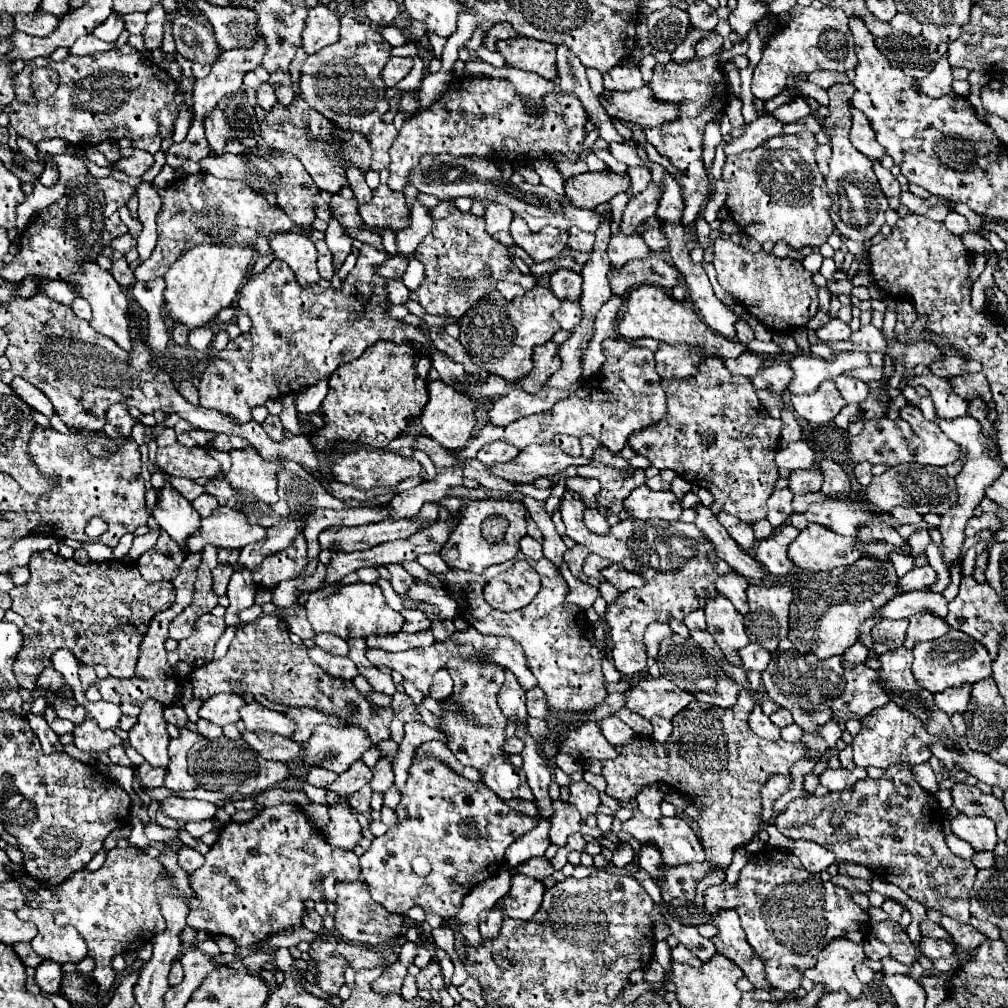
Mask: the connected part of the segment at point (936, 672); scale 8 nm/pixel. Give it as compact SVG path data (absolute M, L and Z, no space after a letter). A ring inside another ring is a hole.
M951 629L939 639L917 643L917 647L913 649L913 675L919 687L931 693L941 693L949 687L977 683L991 677L991 657L987 655L985 647L979 647L979 643L975 643L975 639Z

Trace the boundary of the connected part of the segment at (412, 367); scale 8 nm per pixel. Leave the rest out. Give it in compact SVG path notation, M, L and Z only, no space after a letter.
M379 341L371 349L367 349L355 363L347 363L335 371L329 379L329 393L321 405L321 415L325 421L323 429L317 429L317 433L311 435L311 443L315 449L329 453L333 441L349 441L349 443L361 443L371 445L375 449L385 449L395 437L405 433L409 421L417 415L421 415L423 407L429 401L427 393L427 379L423 379L417 371L417 361L421 353L415 351L411 343L391 343L391 341Z

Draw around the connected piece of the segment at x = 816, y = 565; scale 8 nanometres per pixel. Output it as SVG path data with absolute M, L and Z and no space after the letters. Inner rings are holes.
M807 525L787 551L793 565L805 571L833 571L835 567L851 565L861 555L855 551L855 539L847 539L827 531L827 527Z

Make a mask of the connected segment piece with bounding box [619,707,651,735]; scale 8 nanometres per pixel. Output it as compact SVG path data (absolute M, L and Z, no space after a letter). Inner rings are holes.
M623 707L619 711L619 719L623 723L627 723L637 735L651 735L651 723L647 719L643 719L641 715L637 715L637 713L633 713L633 711L629 711L629 709Z

